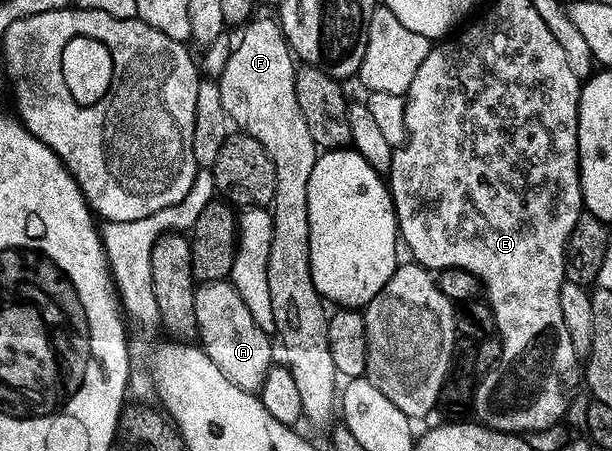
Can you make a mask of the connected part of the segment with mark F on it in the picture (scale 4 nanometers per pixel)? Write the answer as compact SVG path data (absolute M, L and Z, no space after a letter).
M264 17L261 21L252 19L243 26L244 34L240 42L232 49L232 54L224 61L224 70L218 74L222 107L226 107L228 120L237 130L249 133L264 150L276 168L276 194L270 209L274 239L270 239L270 304L274 307L275 336L280 337L284 344L286 366L294 375L294 383L298 383L298 391L302 391L302 411L304 421L312 425L327 426L338 413L338 374L336 364L330 355L328 342L329 310L320 292L314 287L314 279L310 275L310 219L306 203L306 187L310 183L310 171L318 156L318 146L310 139L310 130L306 127L306 119L302 119L302 111L298 111L298 95L296 94L296 70L292 65L294 54L284 38L284 30L275 20Z

